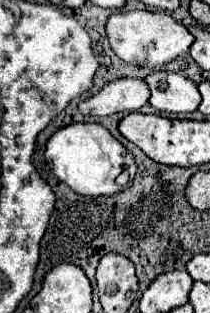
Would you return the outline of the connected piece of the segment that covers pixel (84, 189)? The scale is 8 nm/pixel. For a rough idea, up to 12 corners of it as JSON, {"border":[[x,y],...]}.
{"border":[[73,123],[45,145],[59,181],[89,197],[119,193],[133,155],[99,123]]}

